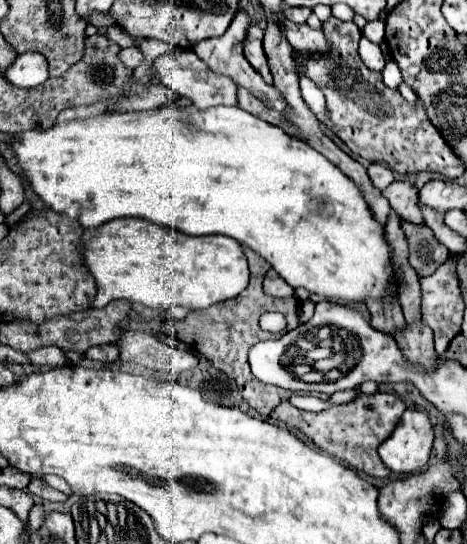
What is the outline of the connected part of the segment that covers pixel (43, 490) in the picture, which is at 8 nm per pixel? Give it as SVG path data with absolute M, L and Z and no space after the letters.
M34 478L34 480L30 482L28 492L30 492L30 494L36 494L36 496L40 496L40 498L44 498L44 500L50 500L50 502L66 502L66 498L68 498L66 494L50 488L50 486L48 486L44 480L40 480L40 478Z

